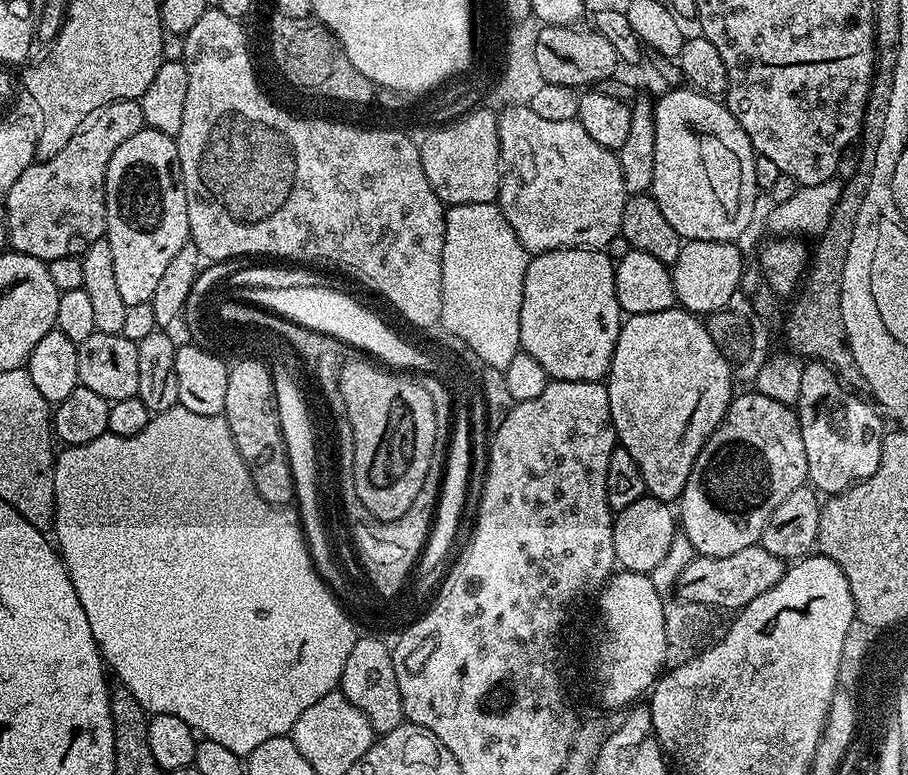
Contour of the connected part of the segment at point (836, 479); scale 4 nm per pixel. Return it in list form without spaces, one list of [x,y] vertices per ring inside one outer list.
[[[808,362],[803,365],[803,370],[802,388],[796,399],[794,411],[802,430],[802,446],[806,446],[808,480],[817,493],[844,492],[860,480],[870,478],[870,474],[874,474],[874,470],[878,470],[884,449],[886,425],[880,421],[879,414],[881,415],[881,413],[878,411],[877,405],[856,396],[860,394],[849,390],[839,375],[833,372],[827,364]]]

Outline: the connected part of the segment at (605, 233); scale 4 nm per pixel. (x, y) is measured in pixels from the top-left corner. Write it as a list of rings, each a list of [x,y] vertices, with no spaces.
[[[529,106],[505,107],[498,116],[498,142],[500,143],[500,194],[498,203],[500,209],[504,211],[506,222],[510,222],[518,242],[522,242],[522,246],[528,253],[549,252],[559,248],[604,250],[609,247],[607,244],[612,239],[617,239],[620,236],[626,193],[622,182],[622,166],[620,165],[619,155],[611,148],[598,146],[598,142],[594,142],[594,138],[590,138],[590,134],[586,134],[586,130],[581,126],[579,120],[554,122],[553,119],[543,119],[540,115],[534,114],[534,110]]]

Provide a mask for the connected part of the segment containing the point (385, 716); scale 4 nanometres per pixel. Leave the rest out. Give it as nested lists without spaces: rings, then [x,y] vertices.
[[[364,634],[357,639],[354,650],[350,650],[350,658],[346,658],[346,670],[342,670],[338,688],[348,701],[362,710],[373,733],[383,734],[405,723],[402,694],[398,690],[398,678],[394,674],[392,653],[373,634]]]

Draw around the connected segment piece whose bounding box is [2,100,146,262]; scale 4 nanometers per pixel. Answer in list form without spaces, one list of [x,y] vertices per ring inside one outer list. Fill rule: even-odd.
[[[115,100],[91,113],[87,123],[76,131],[66,146],[62,146],[62,150],[58,150],[58,154],[33,162],[22,178],[10,186],[8,195],[2,200],[2,210],[8,215],[8,243],[11,251],[30,254],[47,262],[54,258],[80,256],[94,241],[101,239],[106,232],[104,183],[110,158],[114,158],[114,150],[118,150],[126,138],[134,138],[134,134],[141,132],[144,127],[146,125],[139,100]]]

